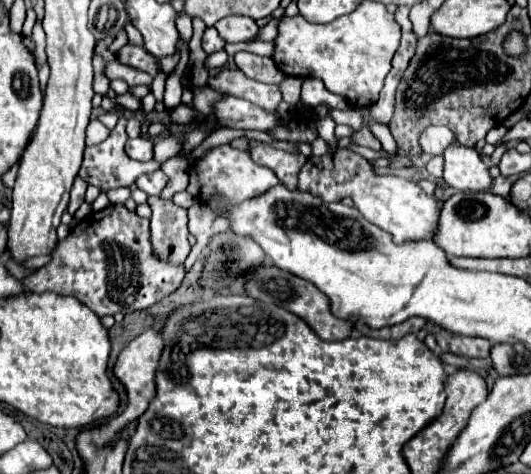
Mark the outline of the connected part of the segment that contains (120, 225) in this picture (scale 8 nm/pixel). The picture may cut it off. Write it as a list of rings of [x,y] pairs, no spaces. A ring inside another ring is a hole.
[[[108,205],[102,211],[92,211],[70,229],[66,239],[56,241],[50,263],[24,277],[22,285],[34,293],[56,291],[60,295],[74,295],[98,317],[148,309],[176,291],[186,275],[184,265],[158,259],[148,227],[150,219],[138,217],[124,205]]]

